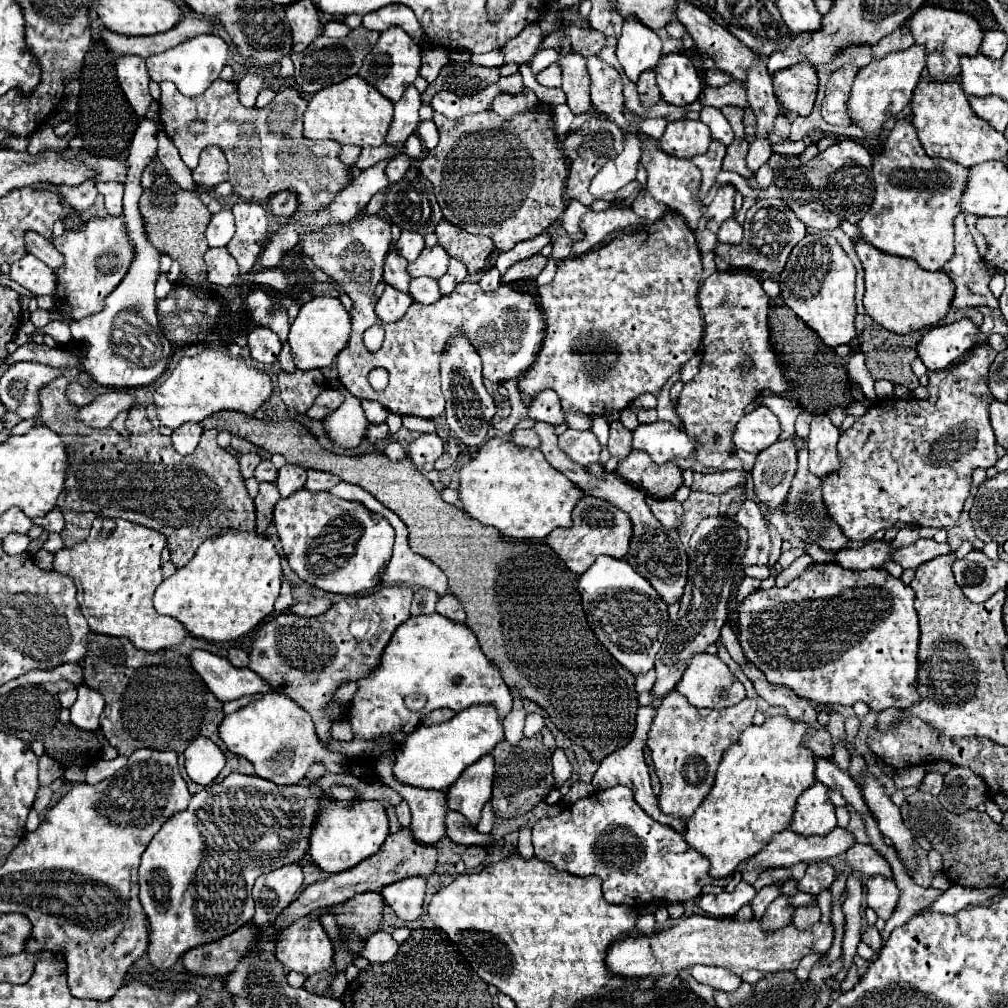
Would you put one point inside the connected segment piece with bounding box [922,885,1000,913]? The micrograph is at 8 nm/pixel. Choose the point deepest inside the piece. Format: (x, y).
(954, 898)

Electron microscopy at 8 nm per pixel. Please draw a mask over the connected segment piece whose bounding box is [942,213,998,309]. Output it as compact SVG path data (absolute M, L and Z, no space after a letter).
M960 213L954 221L954 227L956 227L956 243L954 243L954 255L948 259L948 263L944 265L944 273L952 279L952 283L956 285L956 295L952 299L952 307L956 309L964 309L964 307L998 307L998 299L992 295L988 283L994 275L998 275L998 269L992 267L992 263L988 263L980 253L978 253L978 247L966 227L966 221L964 221L964 213Z

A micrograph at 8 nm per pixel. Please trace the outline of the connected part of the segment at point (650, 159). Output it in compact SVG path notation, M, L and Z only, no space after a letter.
M650 139L646 149L642 151L642 163L644 163L646 171L648 171L648 187L646 187L646 191L658 203L664 203L674 213L682 215L690 229L696 229L698 219L702 217L702 205L698 201L698 197L700 197L700 179L702 179L700 169L694 167L688 159L678 159L678 157L666 155L664 151L660 151L656 147L654 139Z

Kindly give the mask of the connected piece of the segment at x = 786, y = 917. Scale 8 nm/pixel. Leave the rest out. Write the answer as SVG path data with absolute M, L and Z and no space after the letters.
M790 895L776 897L764 915L764 929L774 931L774 929L784 927L784 923L792 921L794 911L796 911L796 907L790 903Z

